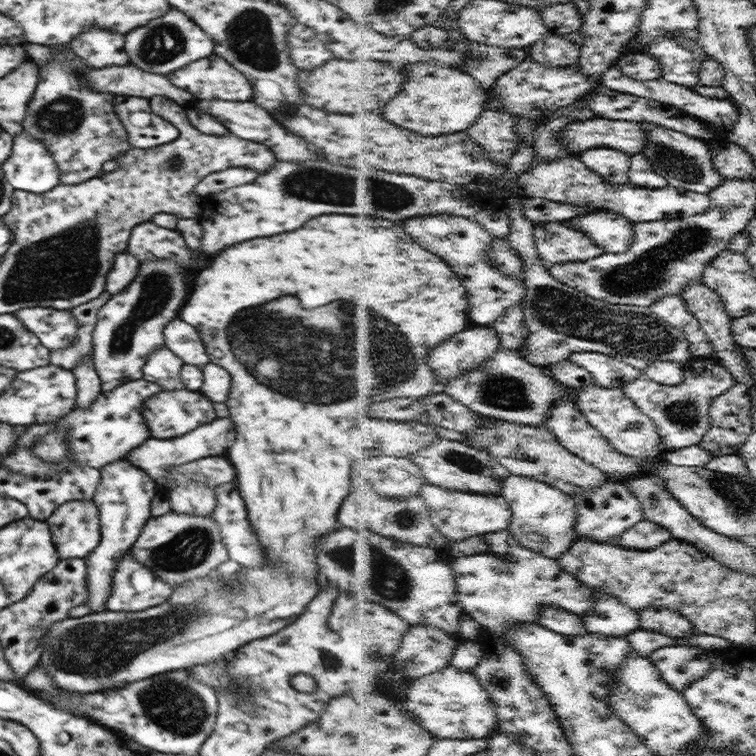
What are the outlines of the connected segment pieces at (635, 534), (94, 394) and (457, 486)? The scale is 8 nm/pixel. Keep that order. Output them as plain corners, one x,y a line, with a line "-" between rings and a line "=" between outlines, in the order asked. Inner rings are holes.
646,519
639,522
635,527
630,528
630,530
627,530
616,541
619,541
626,548
652,550
660,548
673,538
674,536
668,528
653,520
=
93,359
80,361
71,371
74,373
77,386
75,408
86,410
101,393
101,380
97,375
=
440,439
426,448
422,447
417,453
411,454
410,458
424,469
429,484
455,491
498,495
504,489
504,482
513,475
511,469
494,459
490,452
466,441

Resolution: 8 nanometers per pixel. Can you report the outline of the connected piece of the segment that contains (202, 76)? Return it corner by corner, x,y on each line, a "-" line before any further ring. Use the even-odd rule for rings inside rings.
211,54
204,60
192,62
167,77
176,88
182,88
198,100
252,100
250,82
232,68
222,57

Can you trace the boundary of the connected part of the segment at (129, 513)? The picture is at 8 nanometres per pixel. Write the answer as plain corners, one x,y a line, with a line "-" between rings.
126,457
122,460
112,461
99,468
101,480
96,487
92,500
99,508
101,524
101,541
91,553
83,559
87,566
88,598
86,606
96,614
107,610
107,600
112,594
112,577
117,569
119,560
131,549
131,546
140,536
143,526
151,519
150,504
158,487
145,470
128,462

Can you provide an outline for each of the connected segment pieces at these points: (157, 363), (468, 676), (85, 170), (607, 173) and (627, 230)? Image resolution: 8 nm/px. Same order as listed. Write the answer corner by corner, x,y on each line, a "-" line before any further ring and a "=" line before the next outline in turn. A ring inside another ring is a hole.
164,346
148,355
143,366
143,378
159,384
164,391
180,390
183,388
179,377
182,365
182,359
=
450,665
440,672
416,679
410,689
408,709
420,717
436,739
483,739
499,732
500,718
496,703
480,683
476,672
=
66,44
50,46
55,52
55,58
47,64
40,66
39,83
33,94
33,99
28,103
27,115
22,121
23,132
33,136
47,148
56,163
60,184
80,184
103,173
102,164
112,160
131,148
126,129
122,126
117,114
113,111
114,94
96,92
89,88
83,78
81,70
89,67
=
604,146
587,150
580,157
607,181
619,185
631,184
632,154
=
613,211
580,216
568,221
568,224
592,237
606,253
628,252
636,242
636,223

